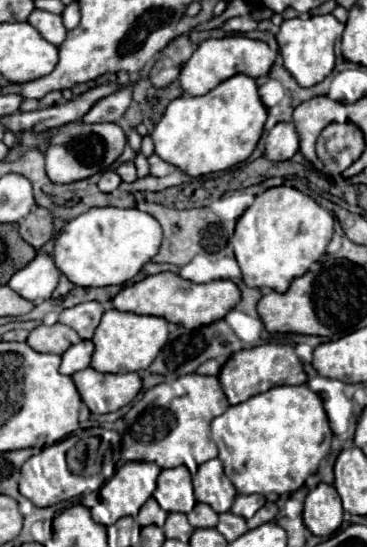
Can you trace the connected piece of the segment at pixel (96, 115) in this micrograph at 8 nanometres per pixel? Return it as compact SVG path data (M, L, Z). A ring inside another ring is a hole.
M117 73L117 83L121 85L121 89L109 97L103 97L101 101L97 101L89 109L89 113L83 117L83 121L85 123L103 123L103 121L115 123L115 121L119 121L131 105L131 87L129 87L131 81L133 81L131 75Z

